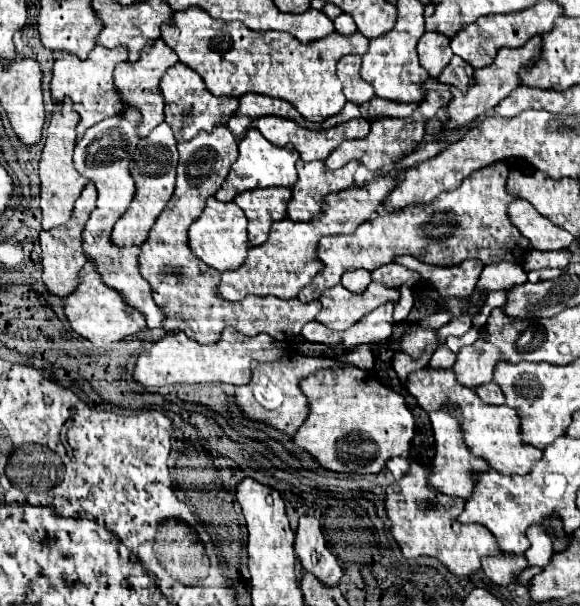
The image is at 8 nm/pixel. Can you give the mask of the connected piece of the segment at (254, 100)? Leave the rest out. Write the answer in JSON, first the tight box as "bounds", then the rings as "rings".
{"bounds":[227,92,325,136],"rings":[[[249,92],[247,96],[241,96],[239,98],[239,110],[237,110],[237,118],[233,116],[227,126],[235,132],[235,136],[243,136],[245,130],[249,128],[249,124],[255,120],[255,118],[261,118],[261,116],[283,116],[283,118],[291,118],[295,120],[297,124],[305,126],[305,128],[323,128],[325,122],[321,124],[311,124],[311,122],[305,122],[303,116],[299,116],[299,112],[287,102],[287,100],[281,100],[281,98],[271,98],[271,96],[263,96],[263,94],[255,94],[255,92]]]}

